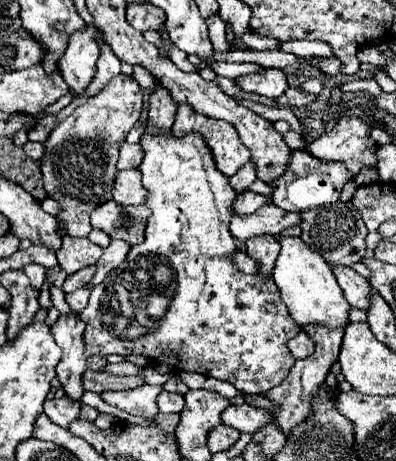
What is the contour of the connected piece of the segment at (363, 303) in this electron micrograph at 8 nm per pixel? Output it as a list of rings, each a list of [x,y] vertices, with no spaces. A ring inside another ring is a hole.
[[[332,266],[332,272],[334,272],[334,276],[338,280],[338,286],[342,288],[346,300],[356,308],[366,310],[368,300],[372,296],[372,286],[368,284],[368,280],[362,278],[360,274],[356,274],[348,266]]]

